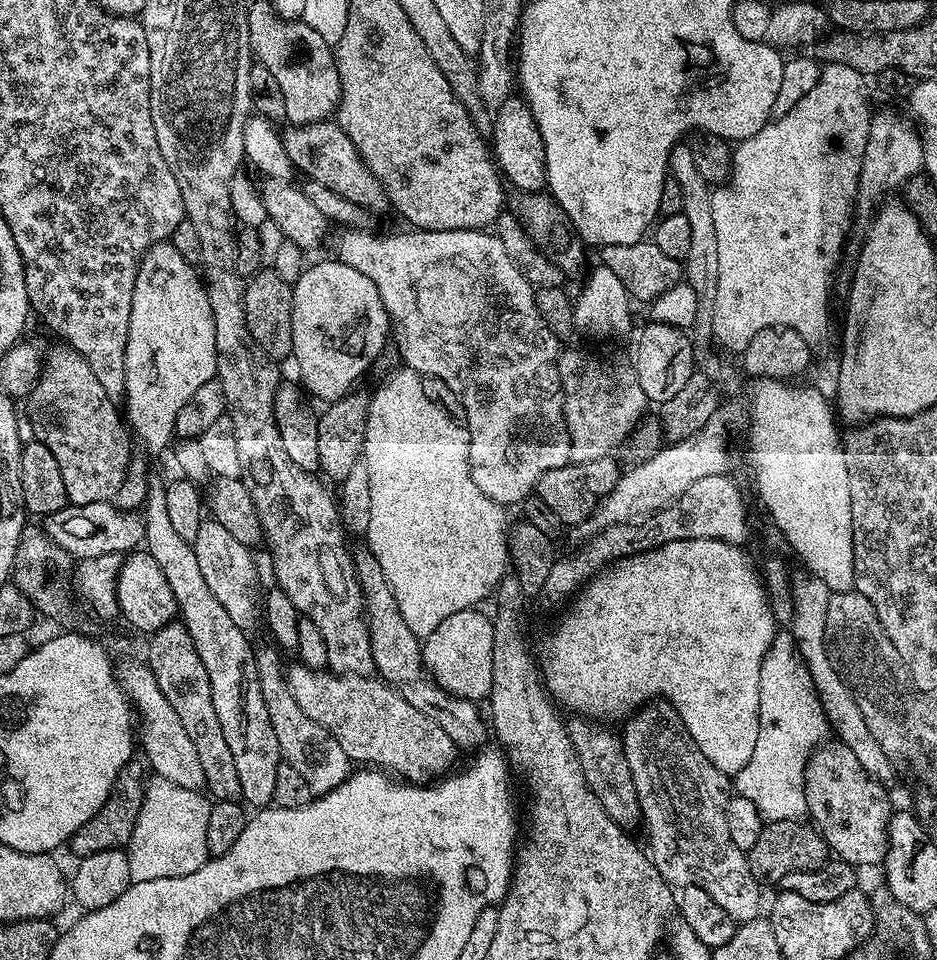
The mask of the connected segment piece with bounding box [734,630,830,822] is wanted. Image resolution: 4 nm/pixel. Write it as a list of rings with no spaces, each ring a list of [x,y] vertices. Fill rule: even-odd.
[[[777,631],[762,658],[758,678],[758,743],[754,746],[754,754],[750,754],[750,762],[746,762],[746,766],[742,766],[742,770],[735,773],[735,791],[750,798],[750,802],[754,802],[765,821],[801,819],[808,810],[804,793],[804,768],[808,765],[809,756],[825,743],[829,736],[828,719],[822,710],[822,702],[818,698],[800,648],[796,645],[791,631]]]

